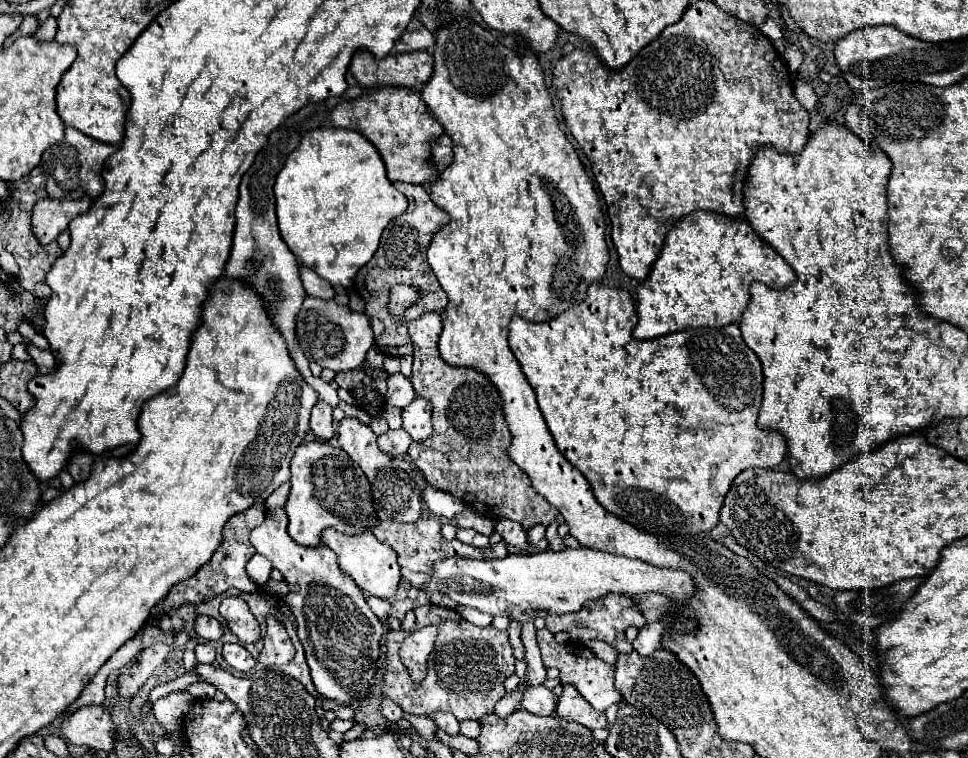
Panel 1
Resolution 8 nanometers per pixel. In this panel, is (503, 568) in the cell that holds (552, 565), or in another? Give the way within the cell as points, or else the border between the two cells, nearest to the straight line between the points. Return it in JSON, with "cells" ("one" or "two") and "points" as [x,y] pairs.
{"cells":"one","points":[[514,571]]}

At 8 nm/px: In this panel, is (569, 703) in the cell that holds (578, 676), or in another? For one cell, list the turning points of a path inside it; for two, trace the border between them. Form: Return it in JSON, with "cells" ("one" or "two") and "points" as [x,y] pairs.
{"cells":"two","points":[[564,686],[568,684],[573,685],[593,709],[596,709],[598,712],[605,712]]}

